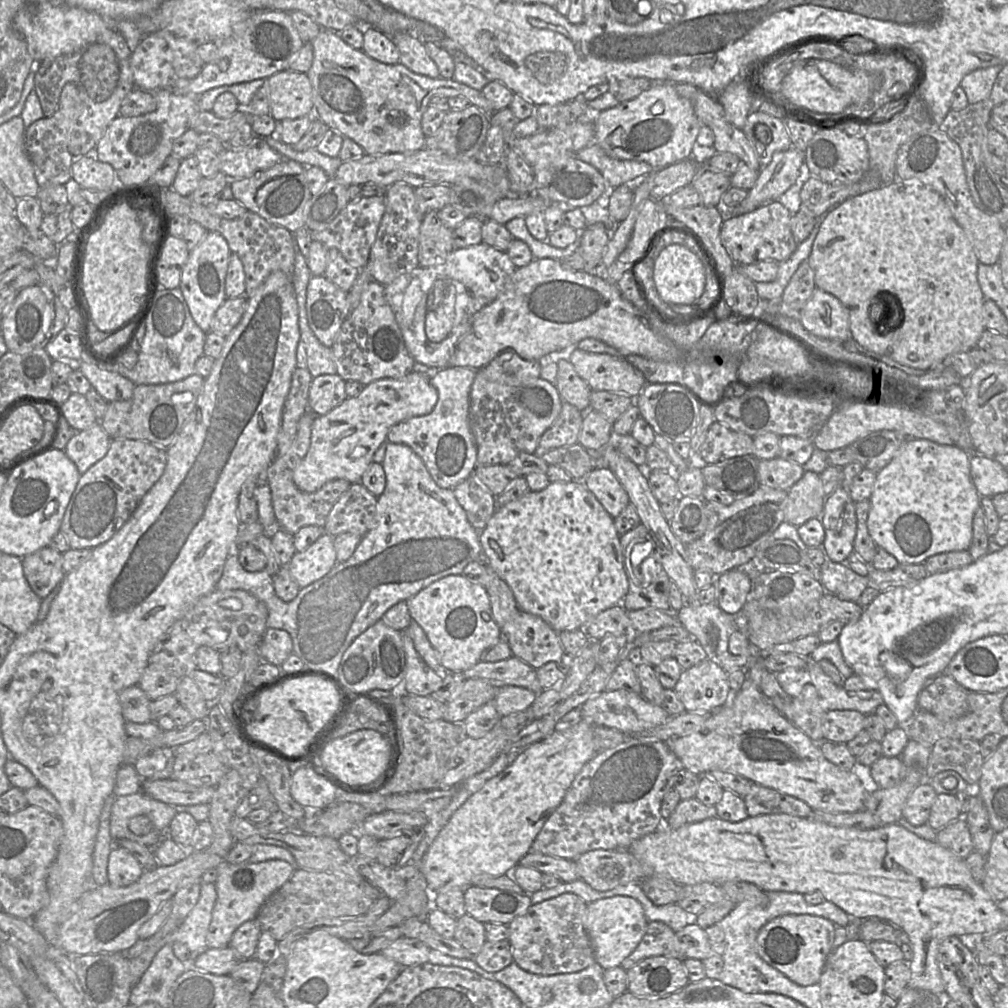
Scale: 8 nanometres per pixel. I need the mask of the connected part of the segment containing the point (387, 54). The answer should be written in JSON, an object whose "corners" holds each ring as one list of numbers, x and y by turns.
{"corners":[[374,27,363,28,362,51,385,64,400,63,400,51,393,39]]}

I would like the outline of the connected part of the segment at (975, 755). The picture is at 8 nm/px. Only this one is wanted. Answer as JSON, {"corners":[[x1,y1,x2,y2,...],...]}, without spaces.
{"corners":[[942,738,931,747,925,776,931,779,939,772,953,770,968,784,977,785,984,761,979,741,967,738]]}

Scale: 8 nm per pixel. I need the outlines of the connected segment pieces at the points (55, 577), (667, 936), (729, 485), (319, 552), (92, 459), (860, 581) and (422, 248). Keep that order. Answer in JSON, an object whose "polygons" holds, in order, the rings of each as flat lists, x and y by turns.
{"polygons":[[[50,547,23,557,22,566,25,578,40,599,46,598,65,577,62,553]],[[660,921,647,924,646,932,635,950,623,960,620,967,626,971,643,959,655,956,676,955,675,932]],[[754,455,735,457,703,466,701,472,707,486,737,499,752,494,760,487,759,461]],[[325,532,306,550,301,552,296,551,290,562,287,565,282,565,282,566,287,566,288,570,290,571,295,581,298,583,299,587,304,588,310,585,311,583,324,577,327,573,331,571,331,569,336,565,336,563,337,563,337,557,336,557,333,536]],[[97,422,90,428,77,432,63,450,76,465,80,474,102,459,108,452,111,438]],[[827,559,820,567,820,572,820,582,826,592,841,600,857,601,864,589,870,585,867,577,855,573,846,563]],[[430,211,421,219,418,264,423,268,443,264,455,249,452,230,441,222,437,212]]]}

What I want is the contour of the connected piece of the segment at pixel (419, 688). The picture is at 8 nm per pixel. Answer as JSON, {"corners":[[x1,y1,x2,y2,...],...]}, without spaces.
{"corners":[[408,628,400,631,405,651,405,677,400,691,418,695,432,695,442,684,443,675,439,675,416,652]]}

